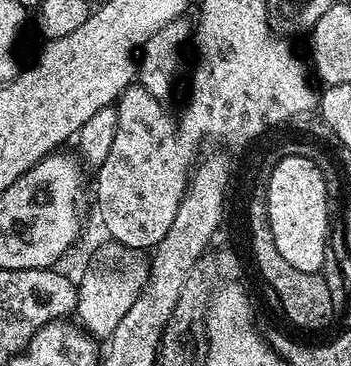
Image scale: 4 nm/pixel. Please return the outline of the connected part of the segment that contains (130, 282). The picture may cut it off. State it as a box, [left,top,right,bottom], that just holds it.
[76,241,150,341]

